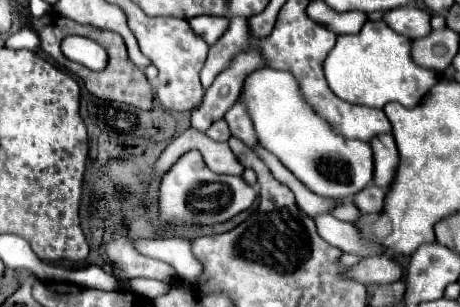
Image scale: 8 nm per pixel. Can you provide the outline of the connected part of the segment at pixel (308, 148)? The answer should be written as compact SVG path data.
M259 68L251 72L243 86L243 100L255 122L255 132L263 148L271 150L309 190L327 198L349 198L373 180L373 152L361 140L337 136L325 120L303 102L293 74Z

